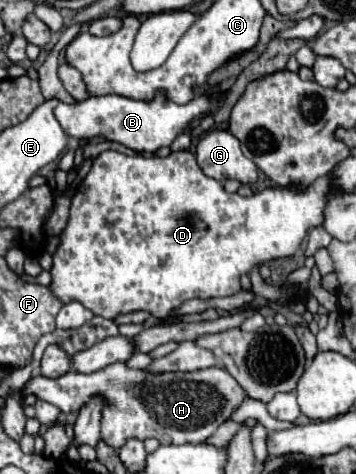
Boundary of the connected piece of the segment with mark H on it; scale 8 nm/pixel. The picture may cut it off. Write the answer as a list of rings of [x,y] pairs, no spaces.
[[[122,362],[92,374],[70,370],[60,378],[32,376],[20,392],[34,394],[66,414],[80,410],[96,394],[104,396],[110,406],[102,412],[102,440],[114,448],[122,446],[126,438],[156,438],[160,444],[202,444],[246,396],[242,386],[218,366],[196,372],[146,374],[144,370],[126,368]]]

